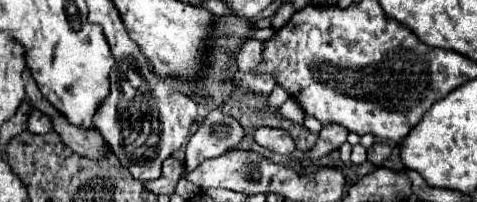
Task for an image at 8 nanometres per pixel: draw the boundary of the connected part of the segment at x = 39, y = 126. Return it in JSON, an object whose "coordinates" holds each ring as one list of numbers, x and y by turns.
{"coordinates":[[34,108,34,110,30,112,28,130,34,132,34,134,48,134,48,132,52,132,54,128,52,128,52,120,50,120,46,114,42,114,40,110]]}

